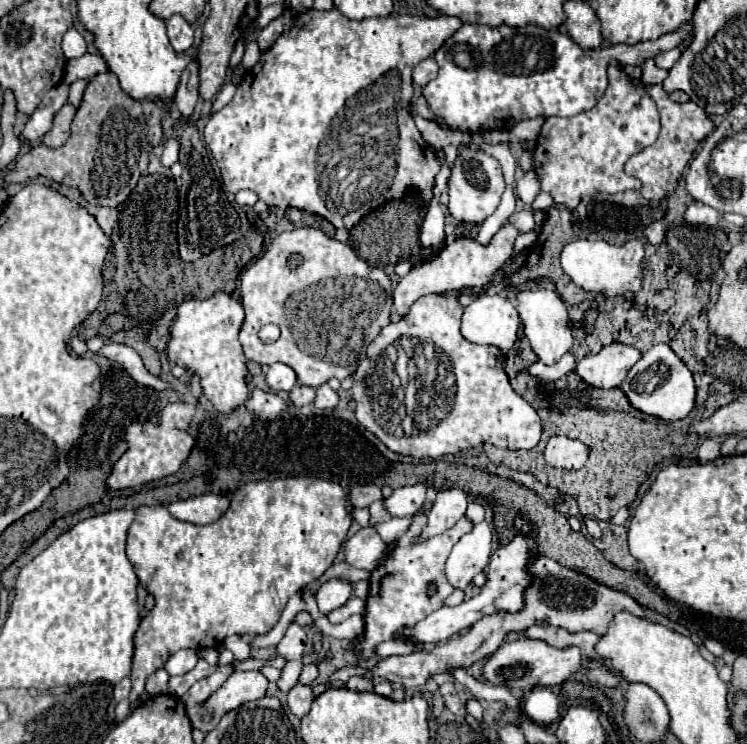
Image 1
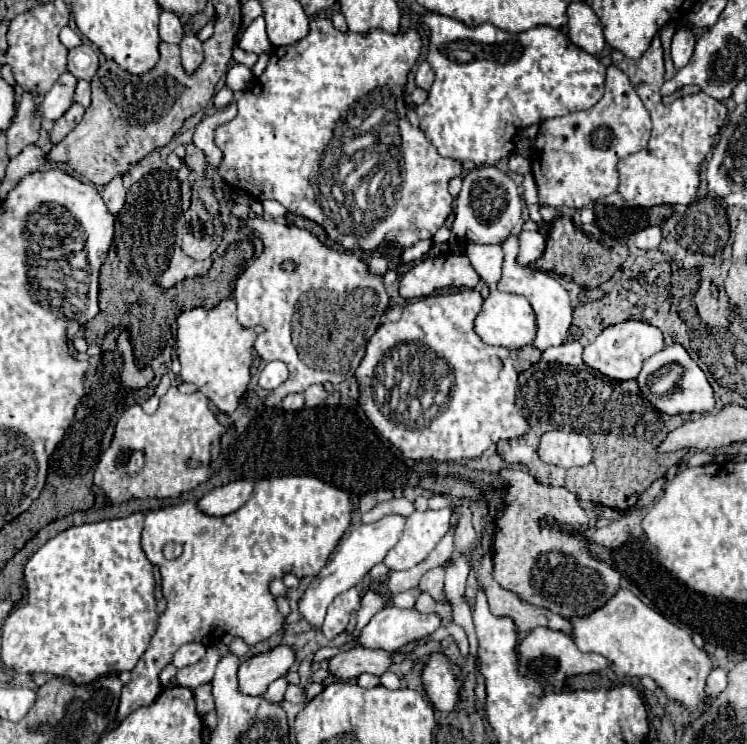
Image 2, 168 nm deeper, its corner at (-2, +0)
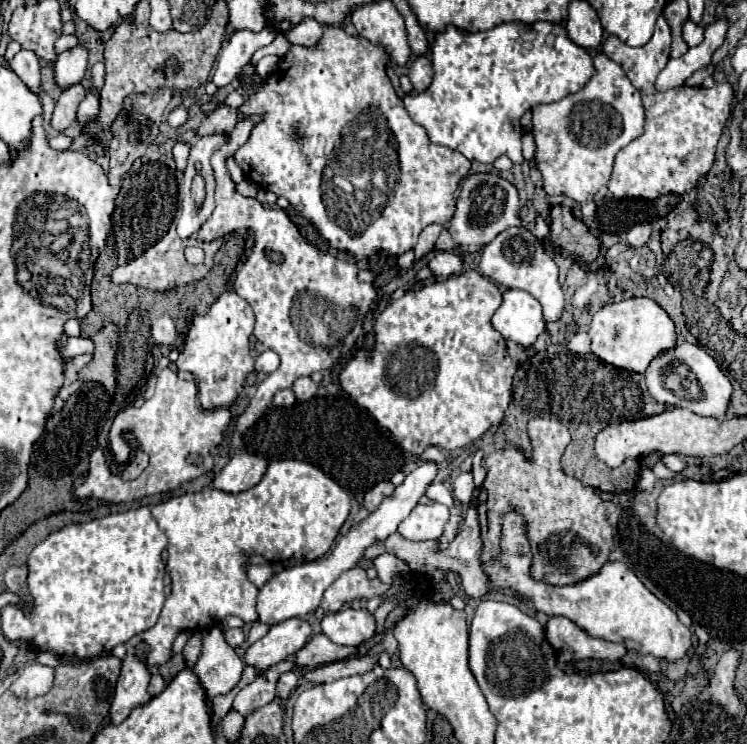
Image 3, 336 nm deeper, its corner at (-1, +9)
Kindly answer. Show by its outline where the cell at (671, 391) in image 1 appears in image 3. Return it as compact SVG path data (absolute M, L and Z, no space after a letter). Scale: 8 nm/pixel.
M677 342L671 350L657 354L645 372L645 380L657 402L687 408L699 416L721 418L731 398L731 382L725 378L719 364L701 346L693 346L689 342Z

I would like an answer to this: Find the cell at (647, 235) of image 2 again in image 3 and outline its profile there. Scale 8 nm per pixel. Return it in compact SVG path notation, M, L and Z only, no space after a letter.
M637 224L637 226L633 226L627 232L627 242L629 242L629 246L639 248L639 246L645 246L647 244L647 240L651 238L651 234L653 234L651 224Z

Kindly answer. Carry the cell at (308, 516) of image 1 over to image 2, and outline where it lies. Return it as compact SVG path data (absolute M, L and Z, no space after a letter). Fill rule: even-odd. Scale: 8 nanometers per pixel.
M300 475L260 479L246 505L222 517L202 513L194 501L148 511L142 547L148 559L160 567L168 607L158 619L150 647L132 669L130 683L122 687L116 719L122 721L134 709L154 703L162 693L160 671L182 645L190 641L216 645L226 633L256 645L274 635L284 625L284 617L270 593L270 579L284 573L294 573L298 579L316 575L348 529L350 511L344 491L316 477ZM168 541L182 545L184 551L178 559L164 559L162 547Z

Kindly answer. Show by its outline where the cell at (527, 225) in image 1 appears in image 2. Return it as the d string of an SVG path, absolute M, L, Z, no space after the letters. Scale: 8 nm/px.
M514 235L502 243L502 251L504 251L504 265L502 265L502 277L498 281L498 291L524 295L530 301L530 305L536 313L536 323L538 323L538 333L534 339L536 349L544 351L552 345L562 345L562 341L568 335L568 327L572 323L572 305L570 305L570 297L568 297L566 289L558 283L558 279L552 273L532 269L530 265L518 265L518 261L516 261L518 239Z

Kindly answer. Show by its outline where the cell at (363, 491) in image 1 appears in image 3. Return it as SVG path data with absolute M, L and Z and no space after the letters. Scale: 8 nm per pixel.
M379 482L377 486L373 486L367 494L365 494L365 500L363 500L363 506L373 512L391 492L395 490L395 486L391 482Z

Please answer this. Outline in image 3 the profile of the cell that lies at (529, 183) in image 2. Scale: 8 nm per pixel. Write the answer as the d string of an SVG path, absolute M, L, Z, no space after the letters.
M509 22L487 32L467 32L449 24L443 32L435 34L431 60L435 68L431 86L419 94L407 94L403 98L405 108L409 116L427 130L433 144L457 150L465 158L477 162L495 162L501 154L507 154L515 164L523 164L521 116L537 104L559 102L579 92L595 74L591 54L571 42L563 24L553 22Z

